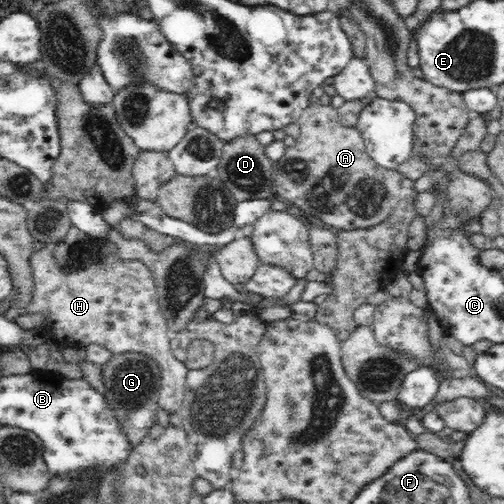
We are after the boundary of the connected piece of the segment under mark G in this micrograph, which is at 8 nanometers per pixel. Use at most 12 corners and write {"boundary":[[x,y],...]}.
{"boundary":[[114,354],[103,392],[138,446],[157,421],[161,370],[145,354]]}

